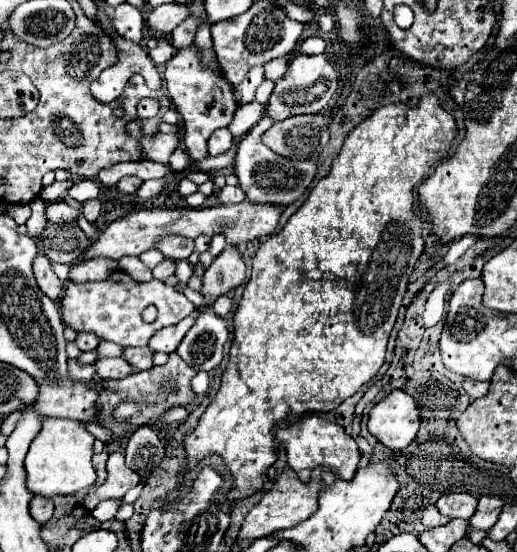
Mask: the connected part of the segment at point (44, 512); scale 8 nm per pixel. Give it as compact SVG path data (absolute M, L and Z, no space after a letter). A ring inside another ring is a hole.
M35 495L31 499L31 517L35 517L43 525L47 523L47 519L51 519L51 515L53 515L51 499L43 499L41 495Z

